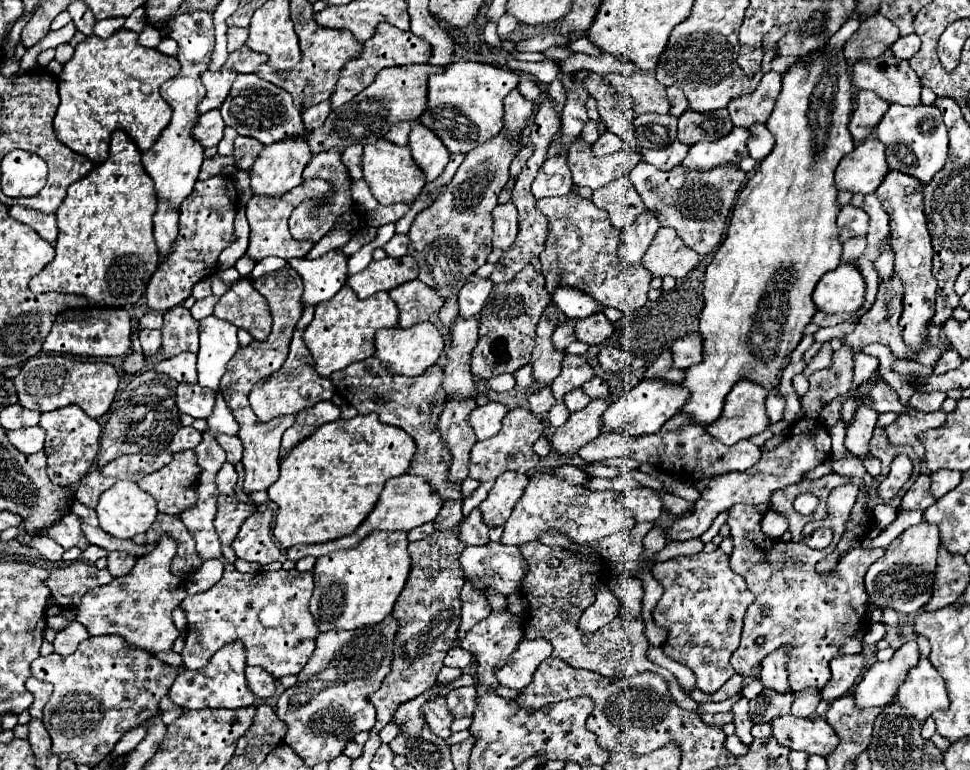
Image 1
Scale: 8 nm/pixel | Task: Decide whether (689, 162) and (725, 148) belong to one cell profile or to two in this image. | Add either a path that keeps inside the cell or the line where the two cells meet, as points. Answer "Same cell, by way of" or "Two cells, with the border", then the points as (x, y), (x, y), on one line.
Same cell, by way of (707, 159)

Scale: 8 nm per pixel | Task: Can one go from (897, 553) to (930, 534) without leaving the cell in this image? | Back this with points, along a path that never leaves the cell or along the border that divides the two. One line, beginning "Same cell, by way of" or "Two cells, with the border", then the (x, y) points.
Same cell, by way of (900, 551)

